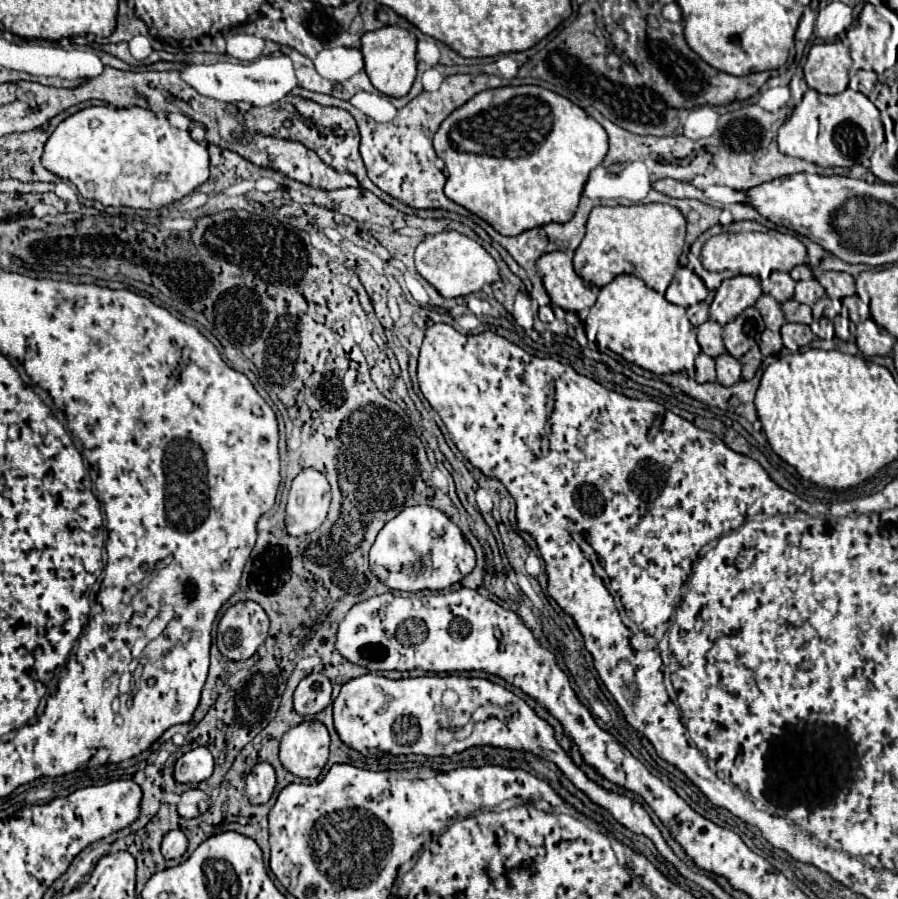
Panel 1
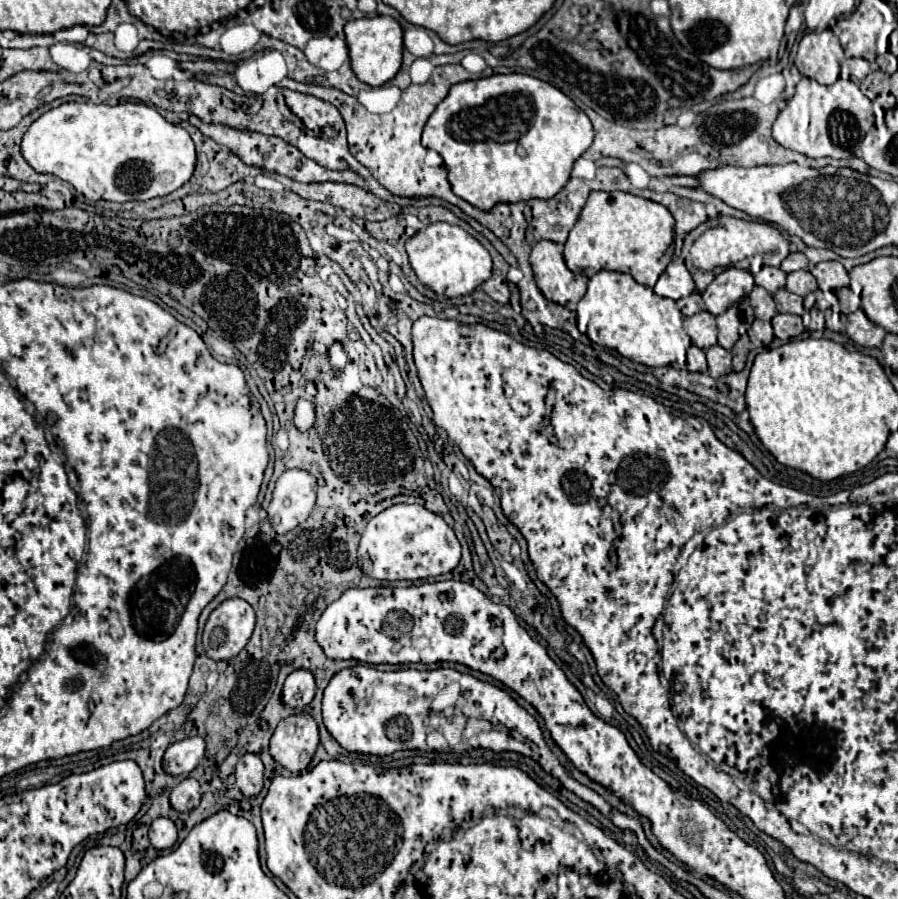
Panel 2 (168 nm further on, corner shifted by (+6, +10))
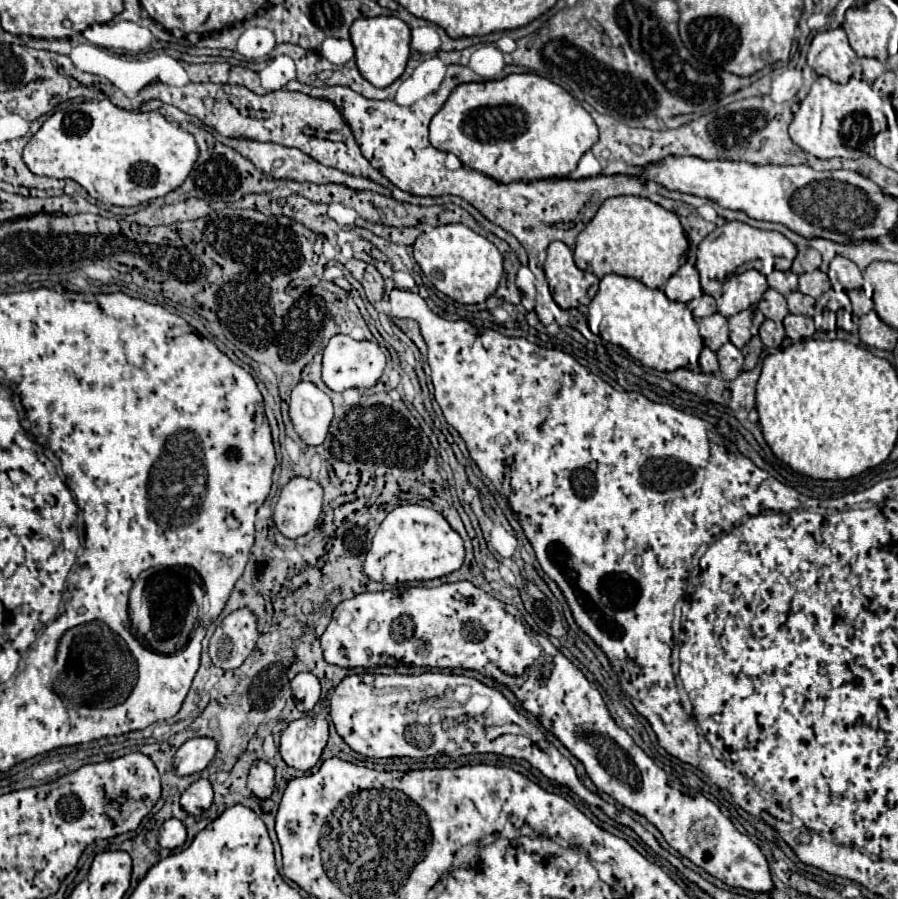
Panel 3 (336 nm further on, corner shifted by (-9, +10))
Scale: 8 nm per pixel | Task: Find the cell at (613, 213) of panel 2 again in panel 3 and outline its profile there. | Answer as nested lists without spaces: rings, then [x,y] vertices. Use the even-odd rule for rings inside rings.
[[[609,197],[603,201],[591,223],[579,233],[575,245],[575,263],[599,279],[617,273],[639,279],[651,289],[663,289],[671,275],[685,263],[689,241],[675,213],[655,205],[645,197]]]

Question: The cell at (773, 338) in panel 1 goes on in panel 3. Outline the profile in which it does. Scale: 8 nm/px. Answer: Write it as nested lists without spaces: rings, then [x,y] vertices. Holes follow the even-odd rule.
[[[766,319],[759,329],[759,336],[766,348],[778,348],[785,338],[785,329],[782,323]]]

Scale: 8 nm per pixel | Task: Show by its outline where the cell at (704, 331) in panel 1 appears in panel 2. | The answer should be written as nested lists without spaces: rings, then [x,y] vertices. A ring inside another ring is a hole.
[[[700,311],[692,317],[686,317],[684,329],[696,347],[708,349],[716,345],[716,317],[708,311]]]

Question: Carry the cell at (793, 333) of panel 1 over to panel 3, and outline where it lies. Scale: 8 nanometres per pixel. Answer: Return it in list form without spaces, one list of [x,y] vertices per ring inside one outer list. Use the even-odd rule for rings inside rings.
[[[787,315],[785,317],[785,331],[787,331],[787,337],[791,337],[793,341],[801,341],[801,339],[807,339],[815,333],[815,325],[813,325],[811,317]]]

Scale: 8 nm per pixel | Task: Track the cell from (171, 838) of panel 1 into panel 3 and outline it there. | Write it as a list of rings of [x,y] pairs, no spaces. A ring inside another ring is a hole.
[[[167,819],[159,829],[159,845],[165,849],[181,847],[187,839],[187,829],[179,819]]]

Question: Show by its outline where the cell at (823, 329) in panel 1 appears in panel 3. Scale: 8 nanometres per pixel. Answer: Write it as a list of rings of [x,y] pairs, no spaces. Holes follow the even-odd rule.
[[[828,309],[817,314],[813,320],[817,330],[833,331],[836,329],[836,313]]]

